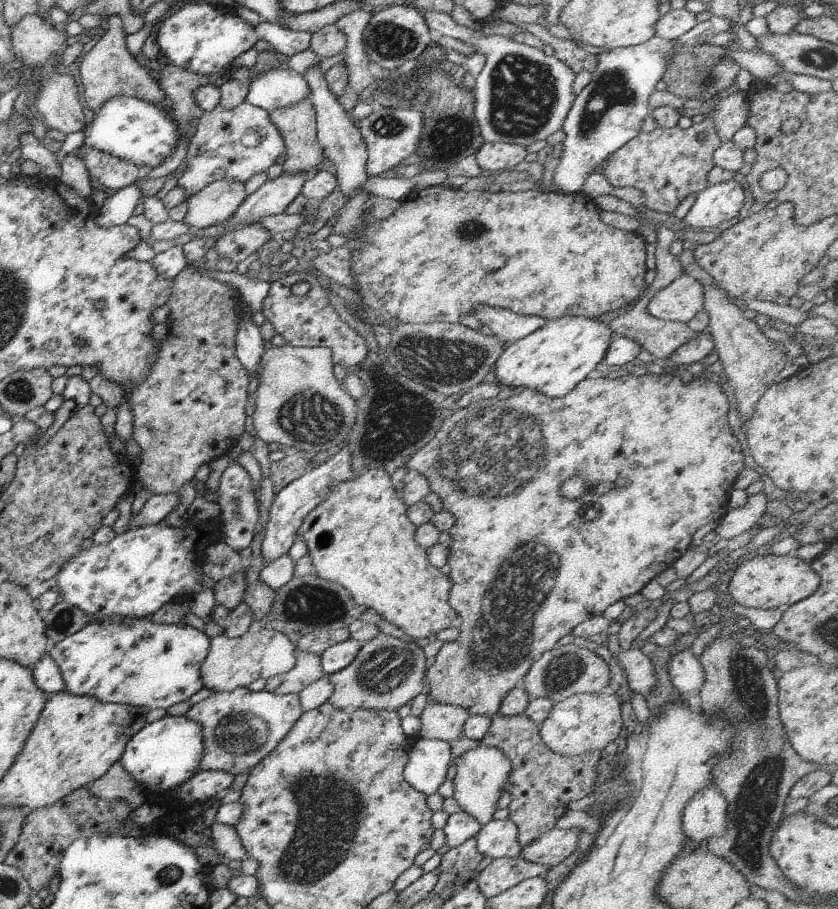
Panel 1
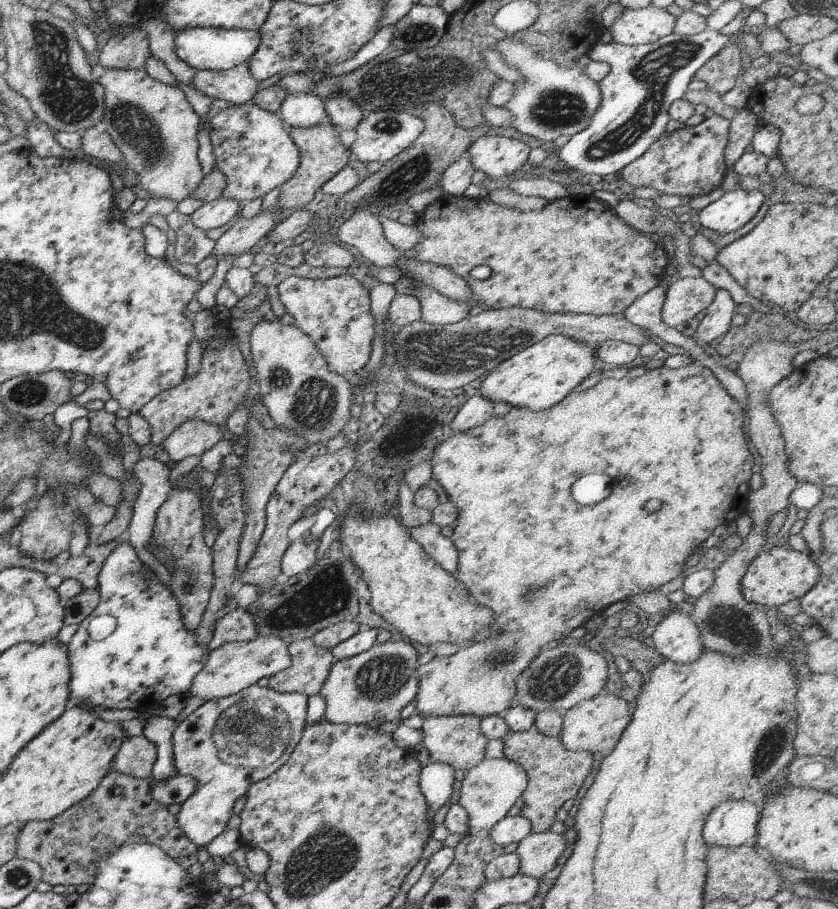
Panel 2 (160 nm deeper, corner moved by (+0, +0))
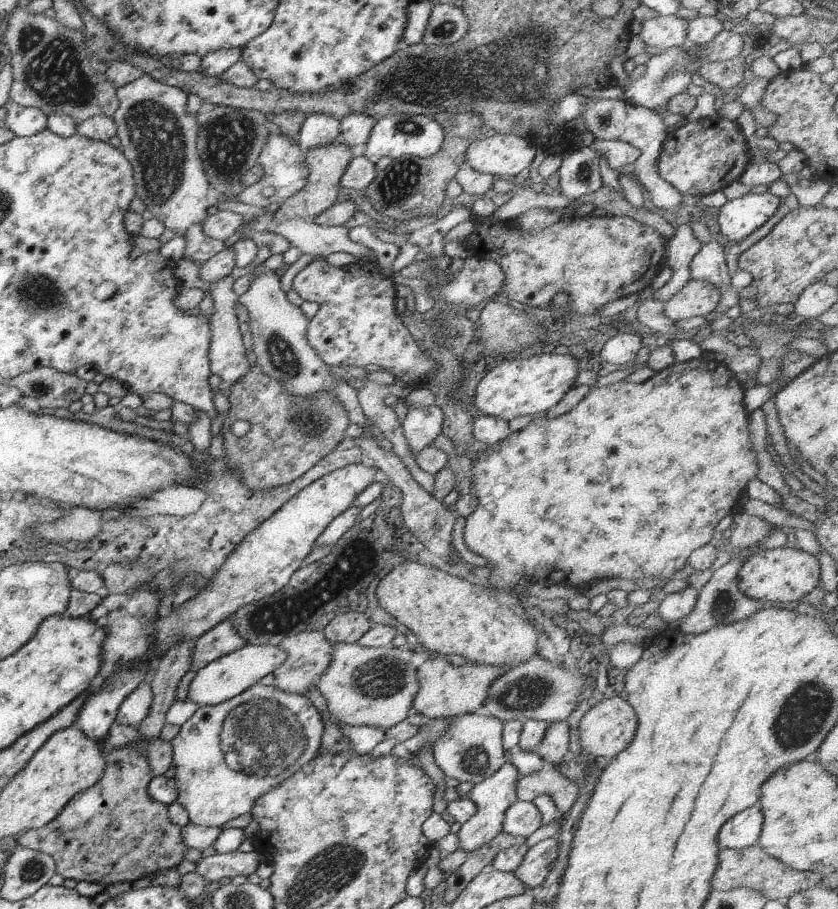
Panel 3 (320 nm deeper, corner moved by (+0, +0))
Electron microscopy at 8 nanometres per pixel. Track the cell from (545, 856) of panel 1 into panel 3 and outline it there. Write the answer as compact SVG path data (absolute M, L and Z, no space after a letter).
M555 836L543 839L528 848L524 859L513 874L530 891L532 888L537 888L545 880L556 856L557 841Z

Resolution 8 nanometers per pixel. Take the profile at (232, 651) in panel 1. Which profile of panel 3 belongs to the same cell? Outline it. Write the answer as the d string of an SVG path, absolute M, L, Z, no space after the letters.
M244 644L240 649L220 656L196 670L188 685L187 700L198 707L212 707L224 703L257 684L265 674L272 673L285 660L285 657L285 652L273 645Z

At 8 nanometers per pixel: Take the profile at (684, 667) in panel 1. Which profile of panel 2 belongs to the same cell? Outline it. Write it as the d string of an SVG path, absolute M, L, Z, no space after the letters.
M671 610L657 626L648 639L665 659L671 662L691 662L695 654L704 651L699 632L690 620L689 614L681 610Z

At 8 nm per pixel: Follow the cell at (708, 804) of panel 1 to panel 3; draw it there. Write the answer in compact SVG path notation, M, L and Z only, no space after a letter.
M757 804L734 814L716 834L719 850L742 850L757 844L761 825L762 812Z

